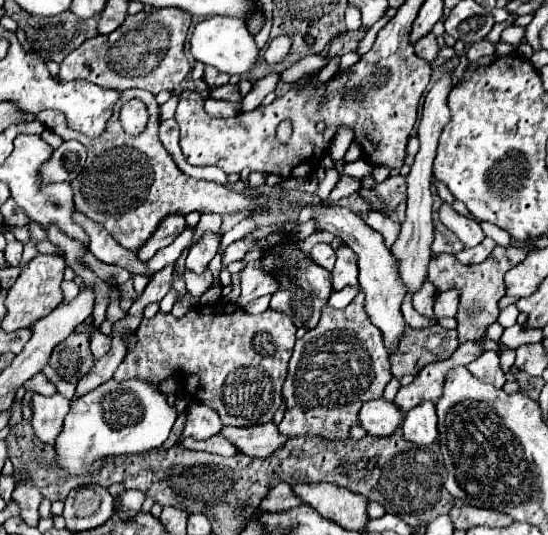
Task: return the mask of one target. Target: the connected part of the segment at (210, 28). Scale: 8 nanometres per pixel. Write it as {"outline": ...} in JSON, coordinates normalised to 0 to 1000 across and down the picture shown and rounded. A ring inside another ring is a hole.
{"outline":[[[385,32],[385,36],[367,39],[356,50],[356,58],[349,65],[349,99],[359,114],[389,121],[392,129],[418,136],[418,140],[425,140],[425,136],[443,140],[443,136],[458,133],[473,107],[473,92],[465,84],[458,58],[451,54],[451,43],[443,43],[436,36],[411,36],[411,32]]]}

